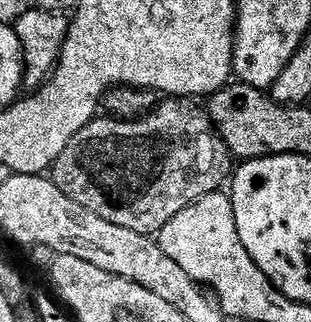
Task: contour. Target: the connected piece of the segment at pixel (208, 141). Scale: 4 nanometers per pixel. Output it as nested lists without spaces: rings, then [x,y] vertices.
[[[168,97],[143,117],[117,120],[104,115],[93,119],[66,143],[66,151],[52,164],[50,177],[67,197],[102,219],[127,230],[156,235],[184,208],[217,192],[233,169],[234,158],[209,121],[207,108],[191,97]]]

